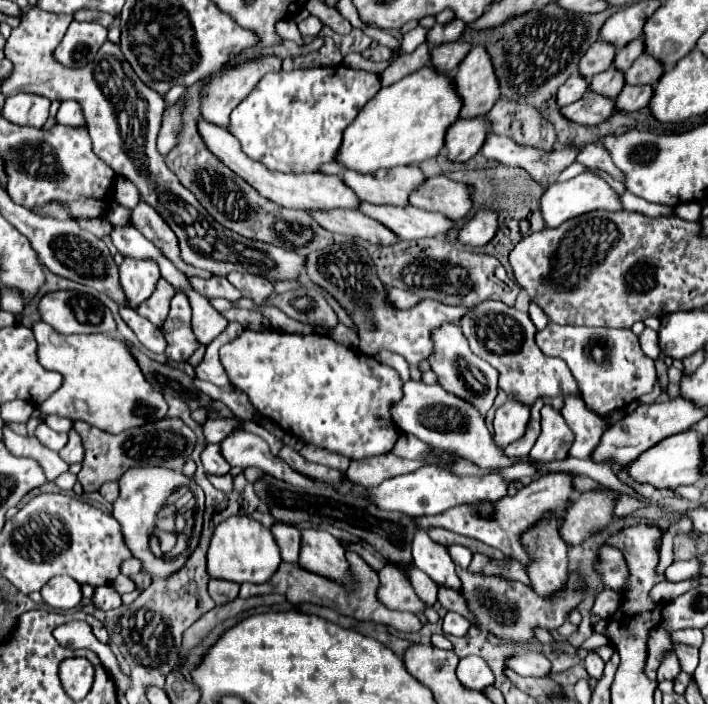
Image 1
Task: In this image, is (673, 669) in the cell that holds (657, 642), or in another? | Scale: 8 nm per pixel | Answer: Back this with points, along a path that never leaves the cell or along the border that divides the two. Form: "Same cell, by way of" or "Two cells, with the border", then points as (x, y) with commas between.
Two cells, with the border (657, 682), (657, 670), (660, 661), (662, 661), (662, 657), (664, 657), (664, 653), (668, 653), (668, 651), (674, 650)

